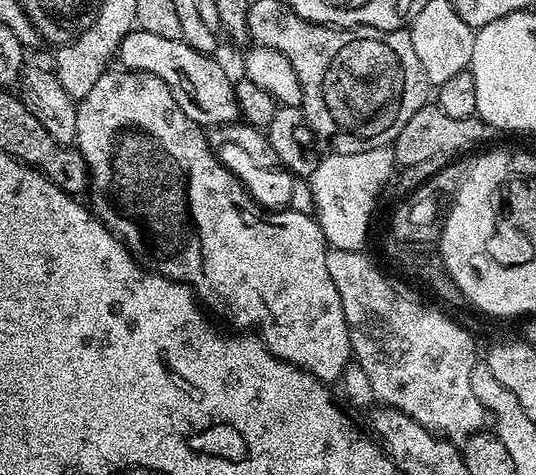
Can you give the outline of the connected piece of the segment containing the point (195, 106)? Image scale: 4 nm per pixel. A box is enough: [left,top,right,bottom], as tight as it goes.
[117,29,240,127]

